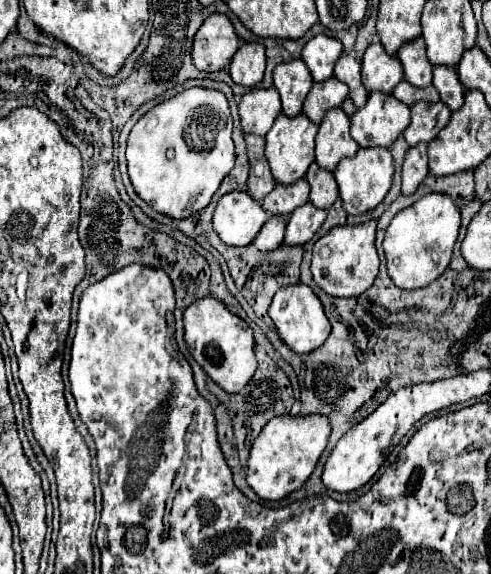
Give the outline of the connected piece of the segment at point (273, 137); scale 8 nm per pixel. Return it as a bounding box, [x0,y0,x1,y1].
[265,113,317,185]

